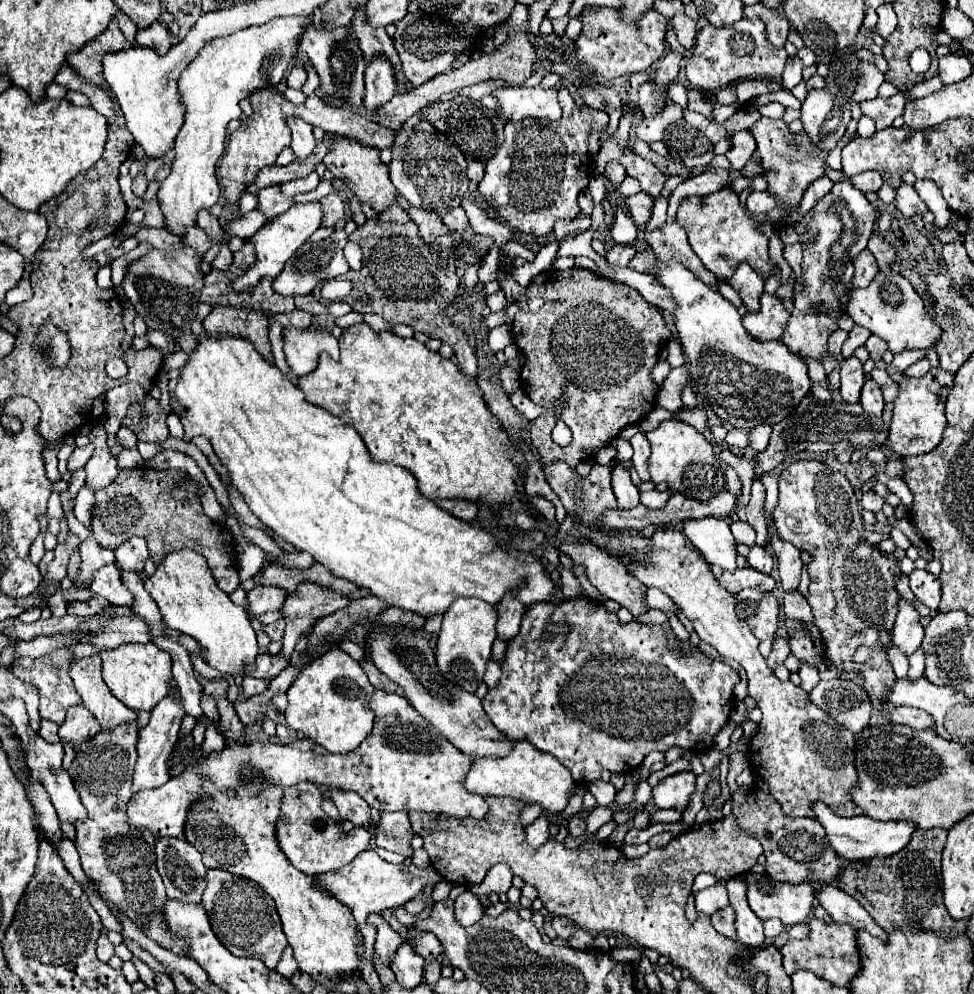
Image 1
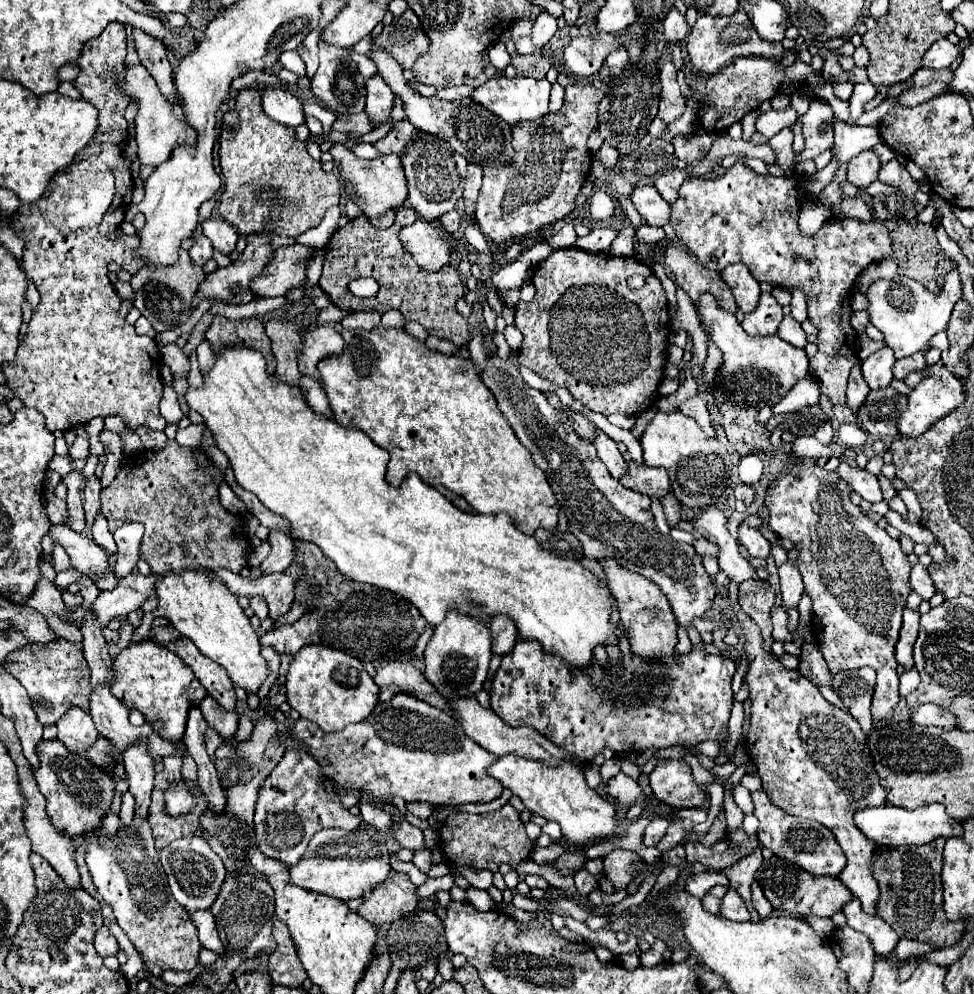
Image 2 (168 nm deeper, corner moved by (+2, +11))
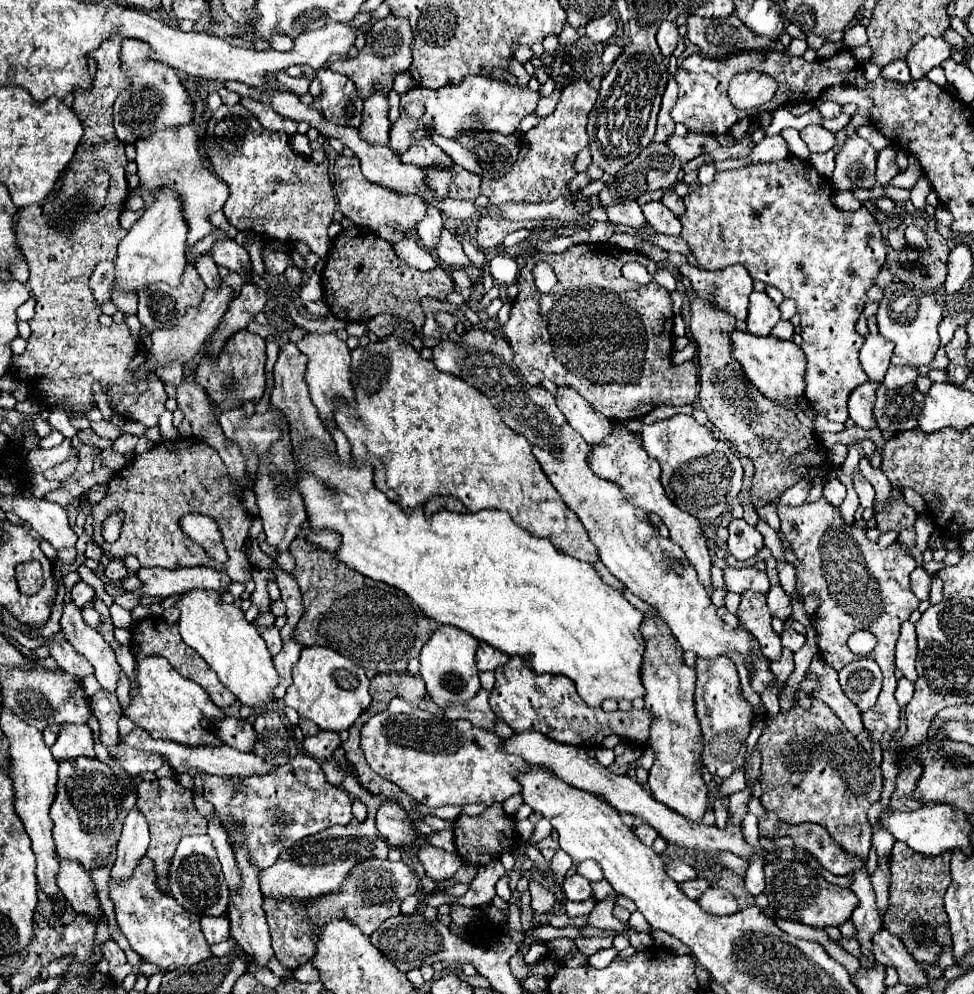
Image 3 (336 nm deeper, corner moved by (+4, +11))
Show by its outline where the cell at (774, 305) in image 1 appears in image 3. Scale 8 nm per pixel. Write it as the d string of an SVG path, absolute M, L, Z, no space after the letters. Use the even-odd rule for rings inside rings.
M753 292L749 296L747 332L753 336L769 336L773 326L779 322L781 312L765 292Z

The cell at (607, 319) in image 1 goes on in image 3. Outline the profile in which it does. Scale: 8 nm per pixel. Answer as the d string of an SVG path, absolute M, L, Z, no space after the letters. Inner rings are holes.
M589 242L569 246L561 254L535 252L527 256L517 282L519 296L513 300L511 318L503 326L503 332L513 348L513 360L529 384L551 380L557 386L575 388L597 412L617 422L641 418L661 404L693 404L697 396L695 362L689 360L681 366L673 366L671 362L673 312L669 292L655 280L651 280L647 286L625 280L621 268L627 262L641 262L651 276L657 272L655 262L649 260L645 254L639 254L635 250L625 252L613 244L599 244L597 248L597 244ZM537 262L547 262L557 276L557 284L549 294L543 294L533 286L533 266ZM631 290L637 292L637 296L629 296Z

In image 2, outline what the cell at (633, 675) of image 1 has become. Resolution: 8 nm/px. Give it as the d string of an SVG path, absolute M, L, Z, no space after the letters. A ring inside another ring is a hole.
M517 640L509 656L503 656L501 666L493 678L491 708L509 726L531 726L557 746L573 752L583 764L587 764L605 746L615 752L641 752L659 750L669 746L697 746L705 740L719 744L717 764L729 762L727 756L727 722L731 716L733 692L731 680L735 674L735 662L725 656L713 656L707 652L691 652L687 656L661 660L643 660L639 656L625 658L623 664L613 664L611 672L605 672L599 664L593 664L589 672L579 672L567 666L559 656L545 654L537 640Z

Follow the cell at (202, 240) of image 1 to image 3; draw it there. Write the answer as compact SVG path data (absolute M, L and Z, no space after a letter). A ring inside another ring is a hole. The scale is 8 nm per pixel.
M209 254L199 256L197 262L195 262L195 268L197 268L199 276L203 278L203 282L205 282L209 288L221 284L221 278L219 278L219 274L217 274L217 264L213 262L213 258L211 258Z

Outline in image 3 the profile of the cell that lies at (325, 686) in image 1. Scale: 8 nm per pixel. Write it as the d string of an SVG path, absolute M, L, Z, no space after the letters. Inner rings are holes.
M323 646L303 648L299 662L293 666L293 684L287 688L283 700L287 706L295 708L301 718L313 720L321 730L341 732L347 730L363 710L369 708L369 678L365 676L363 668L335 650Z

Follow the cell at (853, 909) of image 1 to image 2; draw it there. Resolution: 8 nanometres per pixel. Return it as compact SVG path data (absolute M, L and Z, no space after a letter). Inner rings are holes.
M855 898L843 906L843 914L847 916L847 924L853 930L859 930L869 938L877 956L887 956L895 950L899 942L897 932L889 924L885 924L885 920L881 920L879 916L865 914Z

